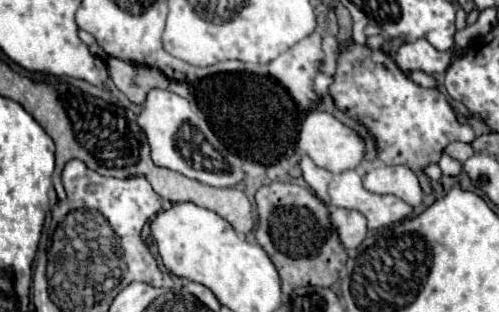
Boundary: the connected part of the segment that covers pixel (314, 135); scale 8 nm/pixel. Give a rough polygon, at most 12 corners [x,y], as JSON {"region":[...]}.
{"region":[[323,111],[305,117],[297,147],[333,173],[355,169],[365,145]]}

